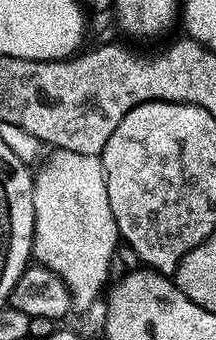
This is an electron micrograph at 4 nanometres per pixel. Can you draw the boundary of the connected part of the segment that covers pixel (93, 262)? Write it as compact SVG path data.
M63 152L55 153L54 156L35 179L33 257L41 267L52 270L69 285L73 311L86 314L97 304L101 294L103 297L109 285L112 264L122 239L115 215L112 214L101 157Z

